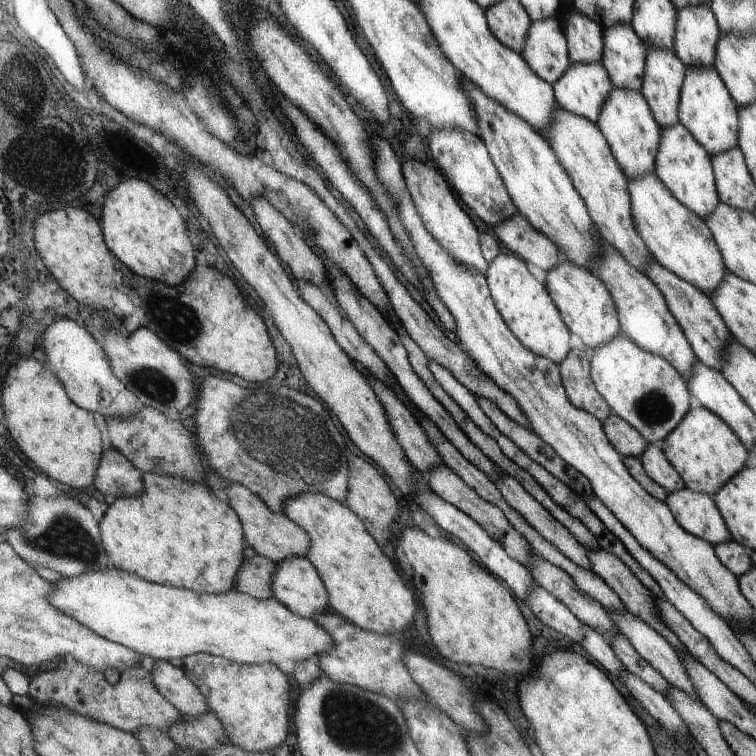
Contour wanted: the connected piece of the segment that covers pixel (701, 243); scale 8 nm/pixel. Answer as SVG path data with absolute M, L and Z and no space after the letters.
M656 174L629 179L633 221L651 256L669 271L711 295L729 272L713 231L705 219L681 203Z

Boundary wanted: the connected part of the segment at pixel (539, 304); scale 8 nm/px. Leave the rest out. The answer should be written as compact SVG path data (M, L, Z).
M506 252L498 253L489 261L488 272L485 275L497 309L501 311L501 317L521 342L535 354L552 362L559 364L564 361L571 352L568 346L570 332L566 328L564 316L558 310L549 290L532 276L532 272L526 268L520 257L516 258L514 254Z

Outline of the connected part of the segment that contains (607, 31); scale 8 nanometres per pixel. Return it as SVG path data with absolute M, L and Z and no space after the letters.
M630 23L604 28L604 57L601 63L609 71L614 87L640 91L644 85L648 46Z

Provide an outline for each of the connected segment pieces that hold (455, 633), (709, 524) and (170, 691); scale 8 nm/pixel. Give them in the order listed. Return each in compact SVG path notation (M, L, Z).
M406 527L396 546L396 560L398 566L402 566L402 572L412 578L414 590L418 590L418 596L422 598L432 642L436 651L444 658L452 662L496 668L506 674L524 674L528 672L528 668L532 668L532 654L530 654L532 636L514 596L510 594L508 588L502 586L502 582L496 576L486 572L487 568L476 564L476 560L464 548L456 546L445 537L433 538L416 527Z
M684 487L669 493L665 502L690 534L706 539L714 547L733 540L725 517L716 500L709 494L697 493Z
M155 661L153 683L166 700L186 717L195 717L210 711L204 695L186 676L181 667L175 667L169 661Z

